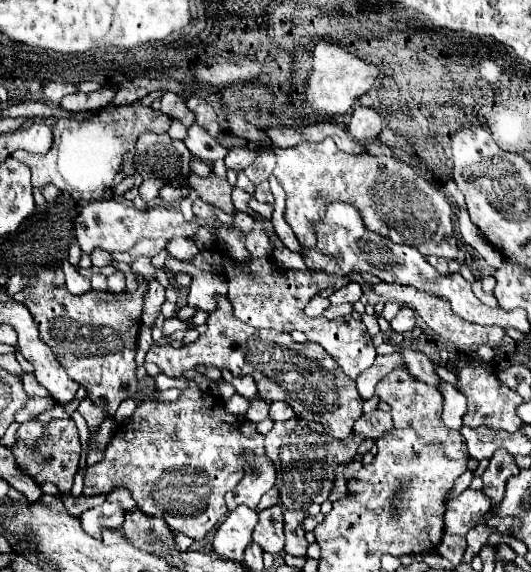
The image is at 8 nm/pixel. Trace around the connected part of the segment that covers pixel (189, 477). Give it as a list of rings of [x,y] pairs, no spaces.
[[[193,379],[187,381],[187,389],[181,391],[179,399],[173,403],[147,401],[135,409],[129,423],[121,423],[117,433],[107,445],[105,459],[97,465],[87,467],[85,473],[85,489],[83,495],[101,495],[111,493],[115,487],[125,487],[131,491],[139,509],[151,517],[161,517],[171,531],[179,531],[195,541],[201,541],[217,523],[227,517],[225,493],[235,489],[245,475],[245,459],[243,451],[251,449],[255,455],[263,455],[264,435],[257,433],[255,437],[245,437],[239,427],[235,427],[225,411],[219,396],[201,391]]]

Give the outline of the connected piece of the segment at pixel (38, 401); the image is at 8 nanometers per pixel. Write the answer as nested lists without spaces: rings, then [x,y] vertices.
[[[33,397],[29,398],[25,406],[15,414],[15,421],[22,424],[38,414],[54,407],[54,399],[51,397]]]

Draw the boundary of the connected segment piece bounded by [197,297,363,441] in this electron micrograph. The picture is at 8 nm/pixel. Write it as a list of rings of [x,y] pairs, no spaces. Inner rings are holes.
[[[219,297],[217,303],[219,303],[219,309],[213,311],[213,321],[219,321],[219,331],[213,329],[213,333],[203,333],[197,339],[197,343],[201,345],[201,363],[209,363],[219,369],[229,369],[233,375],[255,377],[255,381],[259,385],[259,397],[263,397],[265,401],[285,401],[293,407],[293,411],[299,419],[321,423],[325,427],[325,433],[337,441],[347,439],[353,431],[355,419],[363,413],[361,411],[363,399],[359,401],[355,381],[345,377],[345,373],[339,369],[339,365],[335,365],[335,361],[325,353],[325,349],[315,343],[299,345],[287,333],[279,333],[279,331],[271,331],[271,329],[255,329],[255,327],[239,321],[233,315],[233,307],[227,297]]]

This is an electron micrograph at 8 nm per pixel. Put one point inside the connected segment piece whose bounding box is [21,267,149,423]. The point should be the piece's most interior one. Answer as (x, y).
(93, 335)

